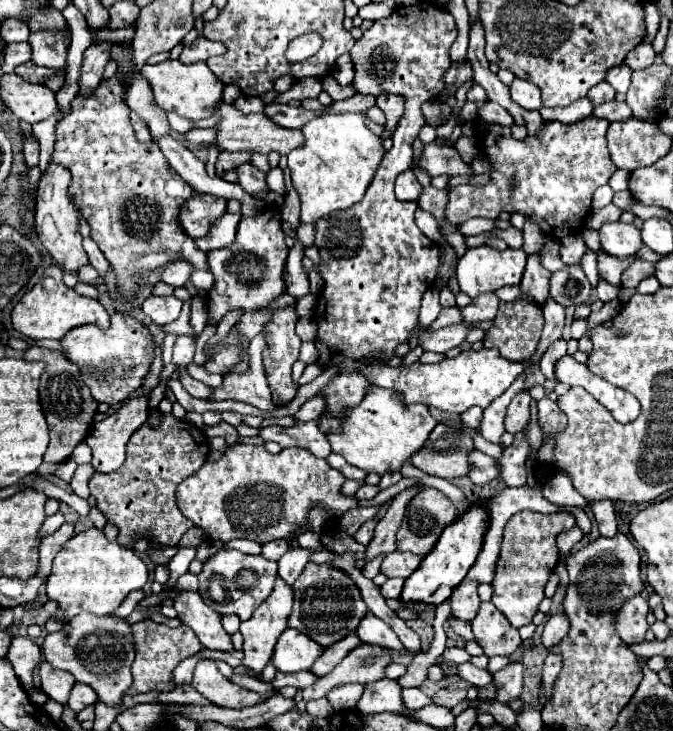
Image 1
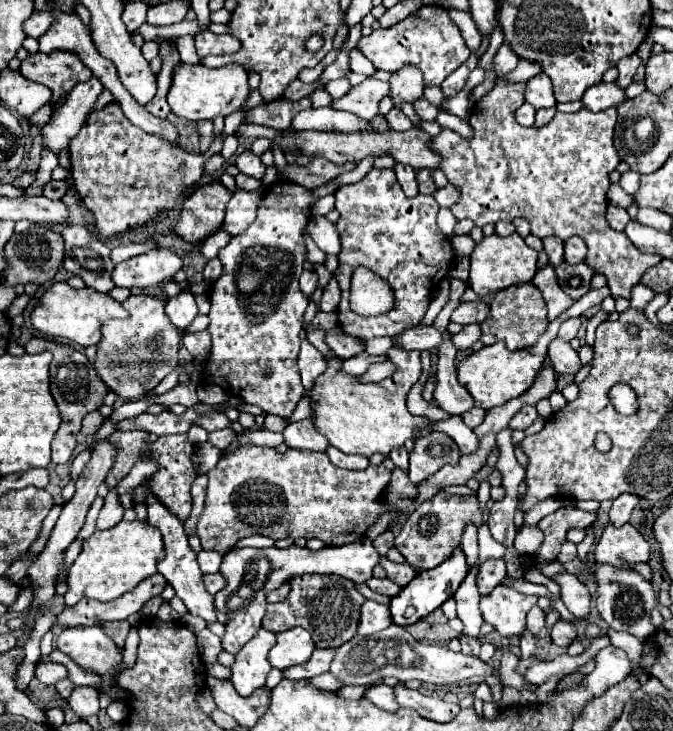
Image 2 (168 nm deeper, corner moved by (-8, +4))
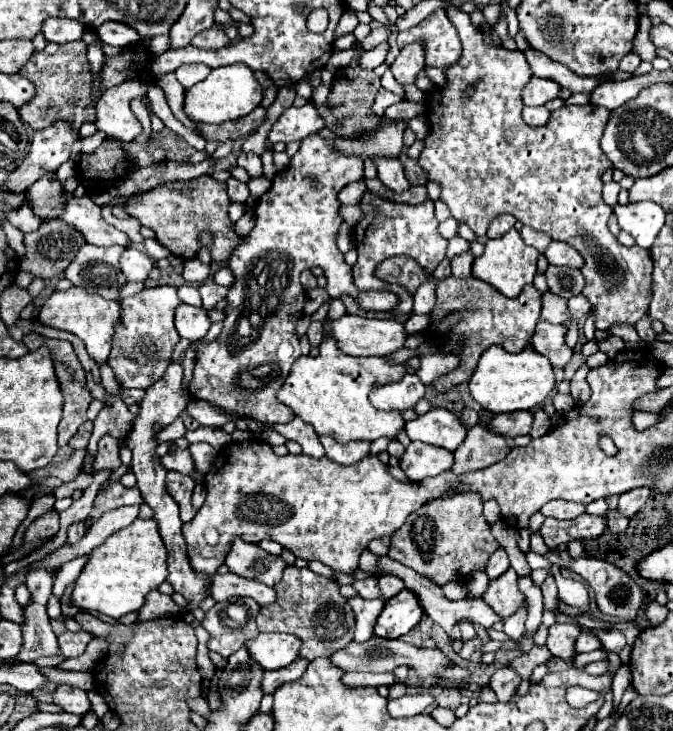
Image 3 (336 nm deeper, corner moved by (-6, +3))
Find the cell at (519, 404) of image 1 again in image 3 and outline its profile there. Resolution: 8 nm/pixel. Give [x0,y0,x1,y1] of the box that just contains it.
[490,411,534,437]

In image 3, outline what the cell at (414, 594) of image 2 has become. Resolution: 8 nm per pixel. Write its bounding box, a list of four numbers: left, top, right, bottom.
[374,591,422,639]

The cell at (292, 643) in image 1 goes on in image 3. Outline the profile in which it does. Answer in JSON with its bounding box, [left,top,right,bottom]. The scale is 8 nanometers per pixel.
[246,633,302,671]

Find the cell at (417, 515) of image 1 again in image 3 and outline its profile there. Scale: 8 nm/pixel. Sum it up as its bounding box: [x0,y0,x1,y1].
[388,493,500,583]

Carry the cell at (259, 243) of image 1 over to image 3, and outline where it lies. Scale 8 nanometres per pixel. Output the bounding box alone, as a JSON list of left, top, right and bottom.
[190,135,398,425]

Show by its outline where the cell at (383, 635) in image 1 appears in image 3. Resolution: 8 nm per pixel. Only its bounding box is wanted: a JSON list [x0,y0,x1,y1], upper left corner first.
[348,597,384,641]

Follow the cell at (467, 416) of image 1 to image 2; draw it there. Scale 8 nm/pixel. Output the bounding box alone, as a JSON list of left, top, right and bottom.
[462,408,486,428]

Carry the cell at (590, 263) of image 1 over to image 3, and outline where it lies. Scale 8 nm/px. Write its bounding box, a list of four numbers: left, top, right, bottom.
[468,347,556,413]

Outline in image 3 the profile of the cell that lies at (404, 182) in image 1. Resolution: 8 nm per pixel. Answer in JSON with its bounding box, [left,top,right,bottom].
[374,159,410,193]

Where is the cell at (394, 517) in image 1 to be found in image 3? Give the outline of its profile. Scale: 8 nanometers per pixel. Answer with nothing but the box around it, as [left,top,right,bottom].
[450,425,512,475]

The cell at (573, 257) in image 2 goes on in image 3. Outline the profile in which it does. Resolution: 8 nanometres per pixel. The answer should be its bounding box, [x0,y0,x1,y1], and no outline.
[544,241,584,269]

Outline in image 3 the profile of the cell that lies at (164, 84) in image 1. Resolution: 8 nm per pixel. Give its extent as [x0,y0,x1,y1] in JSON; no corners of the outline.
[184,63,262,123]

